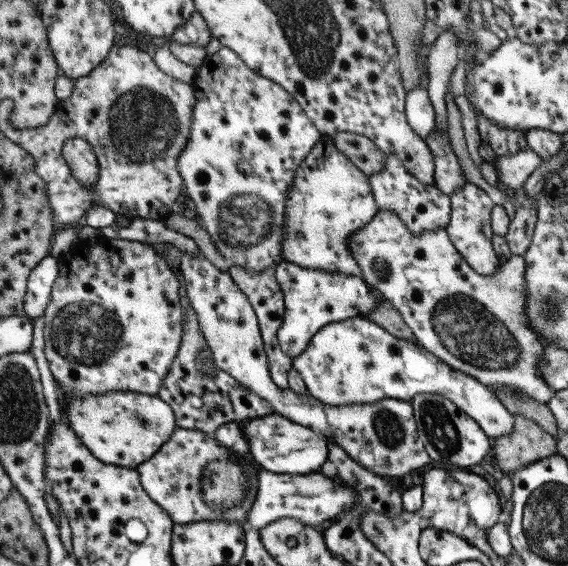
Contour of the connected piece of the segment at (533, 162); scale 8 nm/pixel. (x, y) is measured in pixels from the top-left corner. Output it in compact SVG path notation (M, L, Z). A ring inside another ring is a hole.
M526 147L513 155L494 158L491 164L495 174L497 174L497 180L501 184L512 188L515 192L515 190L522 187L530 174L538 168L539 163L541 163L539 156Z

